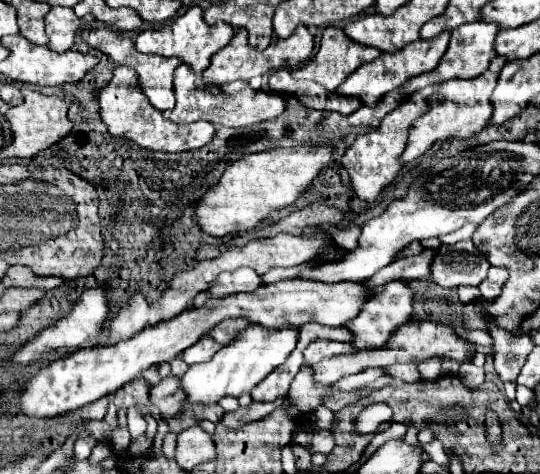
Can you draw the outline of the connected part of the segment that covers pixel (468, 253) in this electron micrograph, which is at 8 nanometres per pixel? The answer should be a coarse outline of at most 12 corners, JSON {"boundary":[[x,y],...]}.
{"boundary":[[472,240],[440,248],[432,276],[442,288],[480,286],[488,258]]}

